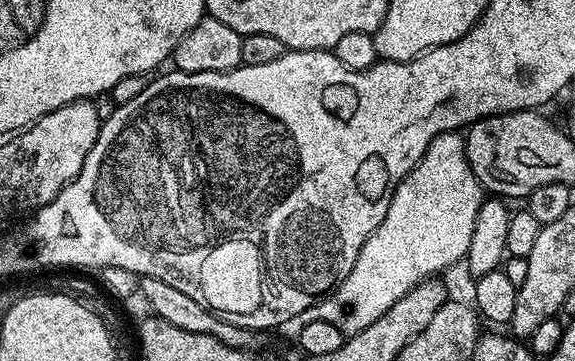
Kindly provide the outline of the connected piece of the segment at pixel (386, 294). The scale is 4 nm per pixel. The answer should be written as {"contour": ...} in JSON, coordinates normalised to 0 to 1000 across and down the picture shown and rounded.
{"contour":[[[791,363],[760,374],[746,396],[739,429],[715,465],[711,485],[704,485],[701,504],[687,521],[687,537],[677,562],[677,584],[670,584],[670,607],[663,607],[663,629],[656,629],[656,640],[649,651],[642,651],[642,662],[635,662],[635,684],[628,684],[628,706],[621,706],[621,729],[614,729],[614,751],[607,751],[607,762],[600,762],[597,781],[584,801],[577,801],[560,834],[523,861],[523,873],[510,873],[510,884],[496,884],[496,895],[487,900],[482,914],[483,931],[518,936],[523,906],[532,906],[536,895],[551,895],[551,884],[565,884],[565,895],[579,895],[579,906],[586,906],[600,928],[628,917],[635,906],[642,906],[642,895],[656,895],[656,884],[663,884],[663,873],[670,873],[670,861],[677,861],[677,850],[683,850],[683,839],[690,839],[690,828],[697,828],[711,806],[718,806],[718,795],[725,795],[732,781],[755,770],[758,762],[770,762],[763,756],[774,753],[783,734],[791,734],[797,723],[800,731],[810,715],[816,695],[816,662],[823,662],[823,618],[830,618],[830,584],[837,584],[842,554],[843,526],[816,463],[810,388]]]}

